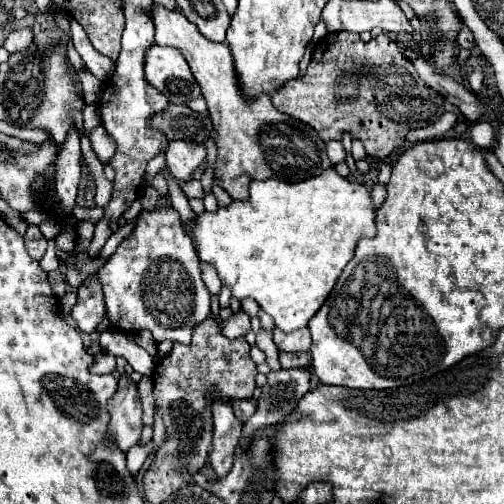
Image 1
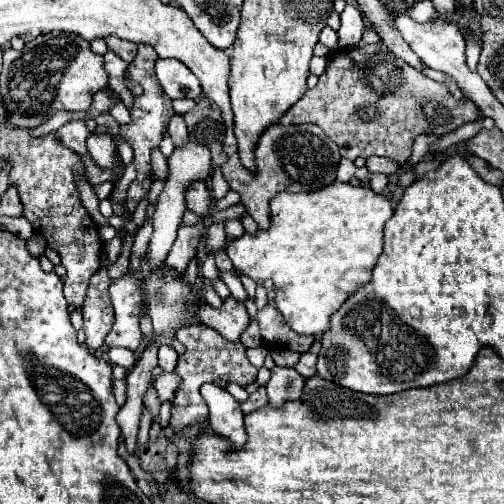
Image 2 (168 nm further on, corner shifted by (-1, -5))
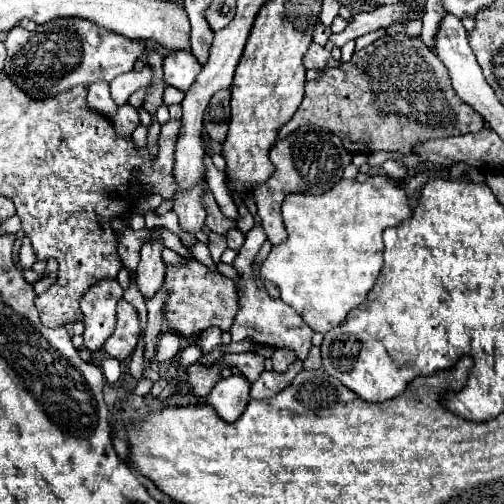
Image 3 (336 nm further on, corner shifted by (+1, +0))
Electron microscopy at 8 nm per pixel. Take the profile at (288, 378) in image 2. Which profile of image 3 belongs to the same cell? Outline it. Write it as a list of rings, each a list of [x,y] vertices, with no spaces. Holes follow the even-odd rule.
[[[276,348],[274,354],[272,354],[274,370],[276,372],[286,372],[286,368],[294,362],[294,358],[296,358],[294,350],[290,350],[290,348]]]

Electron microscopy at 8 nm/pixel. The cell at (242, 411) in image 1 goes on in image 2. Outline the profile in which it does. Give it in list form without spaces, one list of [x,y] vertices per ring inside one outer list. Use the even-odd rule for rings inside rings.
[[[260,387],[256,393],[252,393],[244,403],[242,403],[242,411],[244,415],[248,415],[250,411],[256,411],[260,407],[264,407],[268,403],[268,397],[266,397],[266,389]]]

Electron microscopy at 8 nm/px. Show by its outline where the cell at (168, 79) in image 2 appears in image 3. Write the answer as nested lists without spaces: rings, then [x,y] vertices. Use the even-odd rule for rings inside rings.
[[[176,50],[164,58],[162,68],[164,68],[164,82],[186,92],[192,86],[192,82],[196,80],[202,66],[198,64],[198,60],[194,58],[192,52]]]

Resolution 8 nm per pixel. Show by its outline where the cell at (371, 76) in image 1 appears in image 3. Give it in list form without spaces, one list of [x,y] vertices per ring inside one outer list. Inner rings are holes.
[[[404,32],[376,40],[360,52],[354,52],[350,62],[336,68],[328,68],[326,62],[328,52],[312,42],[304,54],[304,66],[318,70],[320,78],[306,84],[300,108],[292,120],[282,126],[278,136],[286,138],[300,126],[312,124],[336,134],[352,154],[378,150],[412,154],[418,142],[470,134],[484,128],[482,116],[454,94],[446,66],[438,62],[438,56],[424,42]]]

